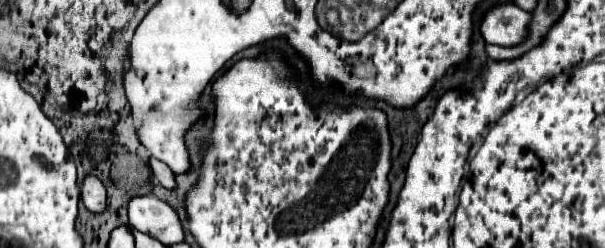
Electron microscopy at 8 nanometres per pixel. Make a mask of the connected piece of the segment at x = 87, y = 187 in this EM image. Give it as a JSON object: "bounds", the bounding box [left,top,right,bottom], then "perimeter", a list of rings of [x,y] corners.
{"bounds":[81,174,105,212],"perimeter":[[[87,174],[83,178],[81,184],[81,200],[87,206],[87,210],[91,212],[103,212],[103,204],[105,204],[105,188],[101,184],[101,180],[93,174]]]}

